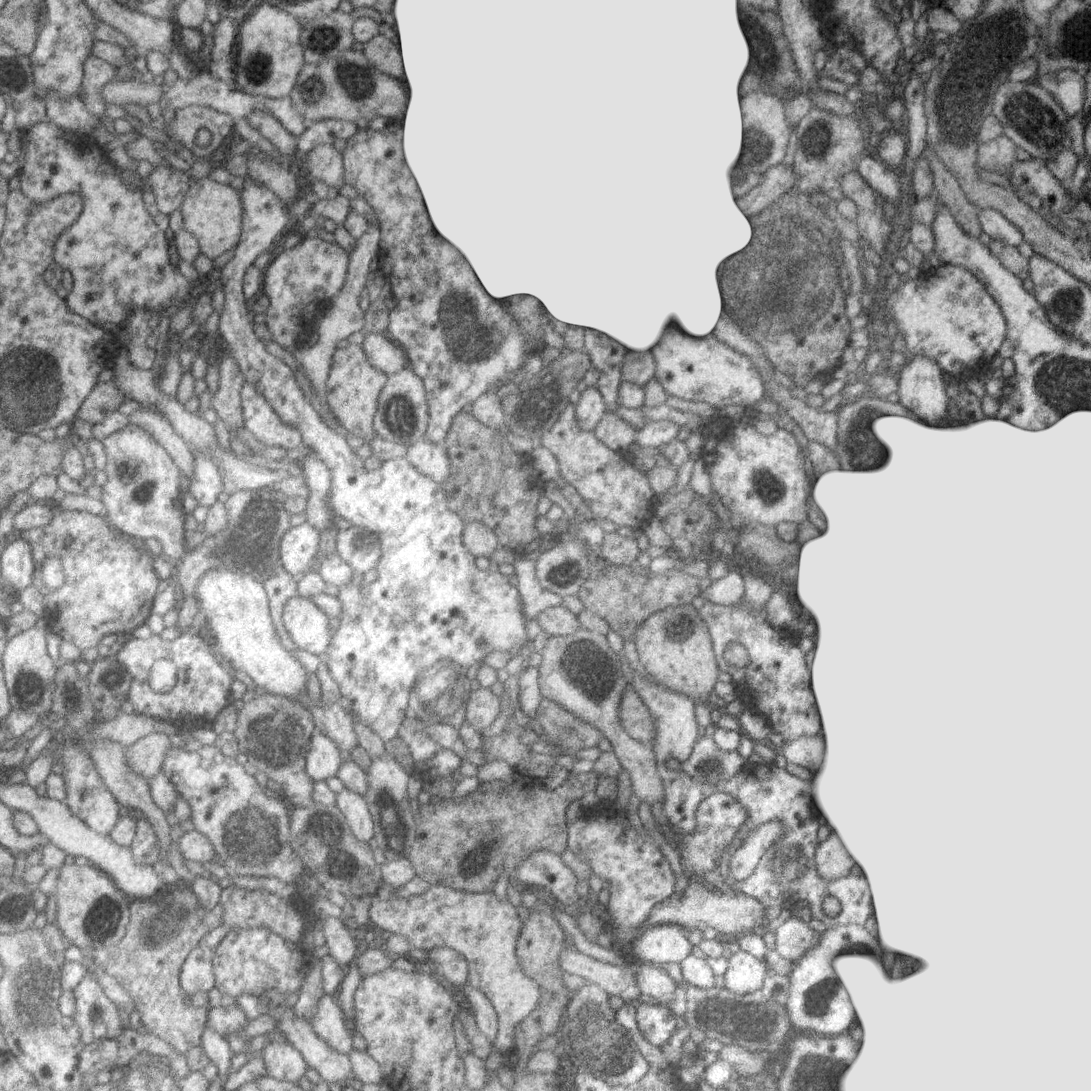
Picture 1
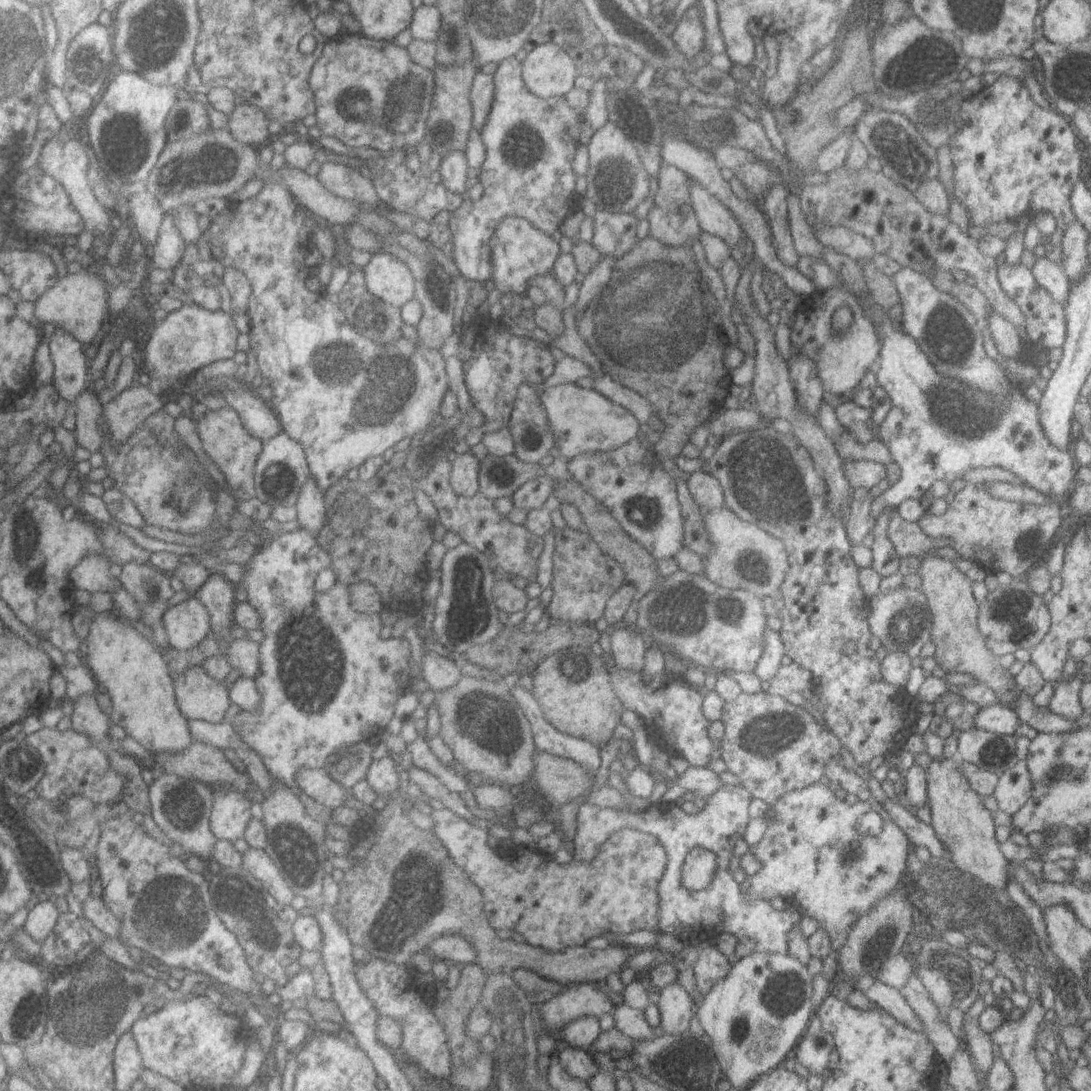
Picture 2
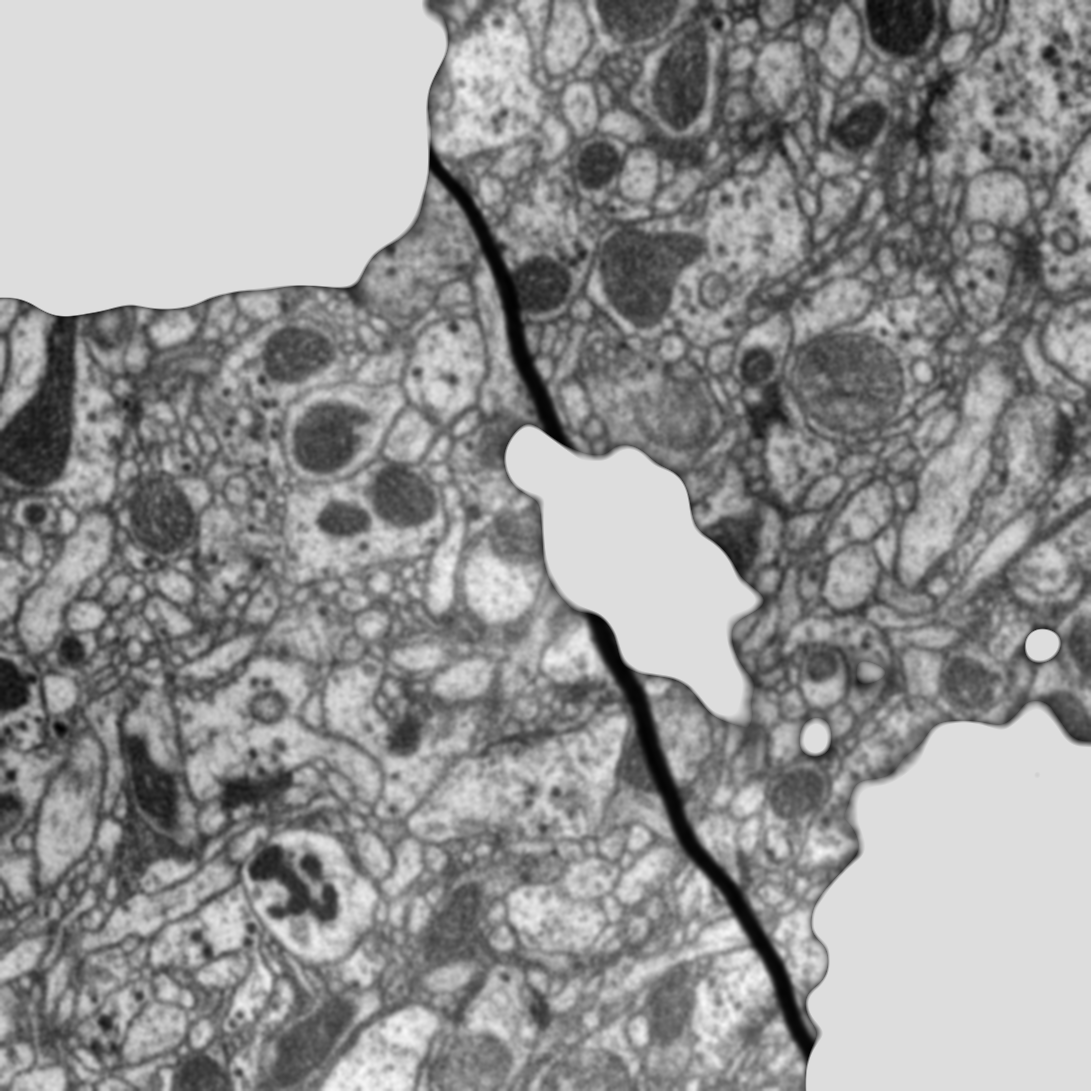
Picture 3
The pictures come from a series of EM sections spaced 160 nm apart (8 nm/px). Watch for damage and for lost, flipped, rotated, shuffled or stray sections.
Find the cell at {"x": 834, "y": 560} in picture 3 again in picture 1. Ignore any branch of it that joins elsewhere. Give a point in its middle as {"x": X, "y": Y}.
{"x": 306, "y": 622}

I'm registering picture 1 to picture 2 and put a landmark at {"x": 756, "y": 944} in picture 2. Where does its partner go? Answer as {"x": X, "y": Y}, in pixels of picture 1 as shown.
{"x": 838, "y": 909}

